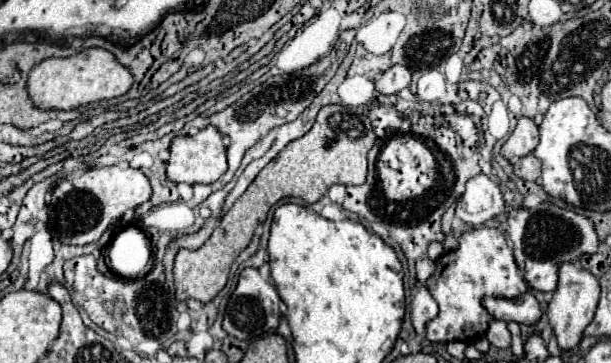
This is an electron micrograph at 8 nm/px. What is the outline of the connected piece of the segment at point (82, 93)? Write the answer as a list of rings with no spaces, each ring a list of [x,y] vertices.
[[[89,47],[71,57],[51,57],[35,65],[29,73],[29,97],[41,109],[75,109],[79,105],[97,103],[125,95],[133,85],[131,71],[121,65],[115,55],[101,47]]]

